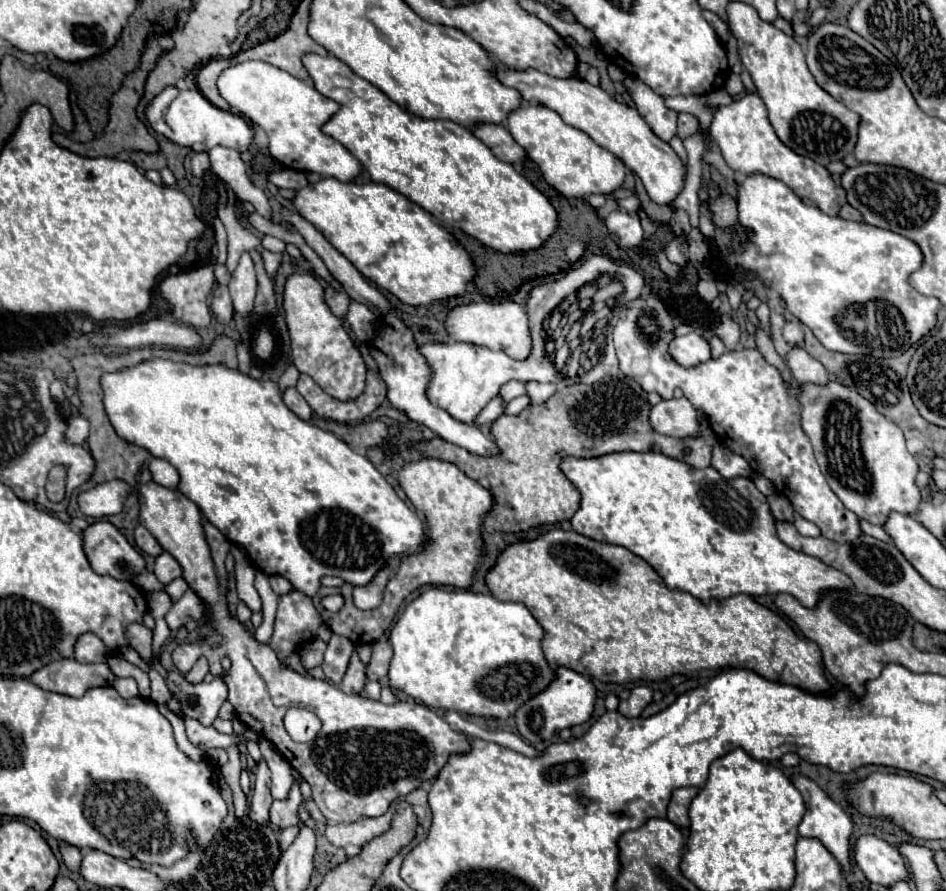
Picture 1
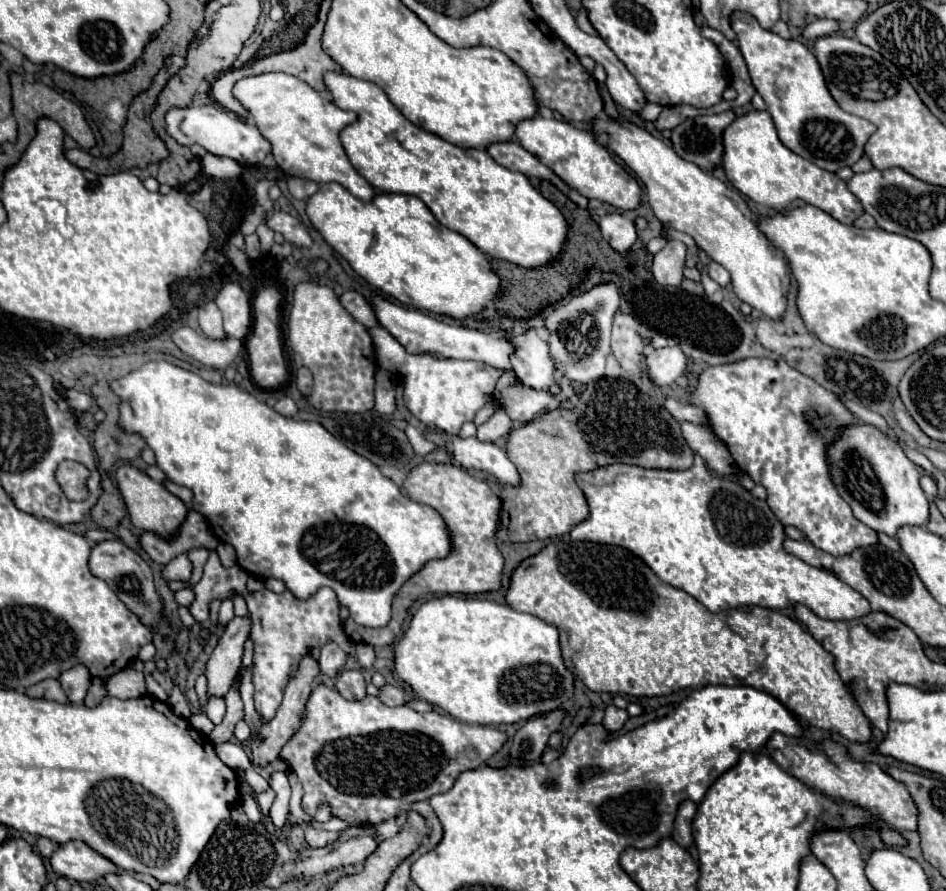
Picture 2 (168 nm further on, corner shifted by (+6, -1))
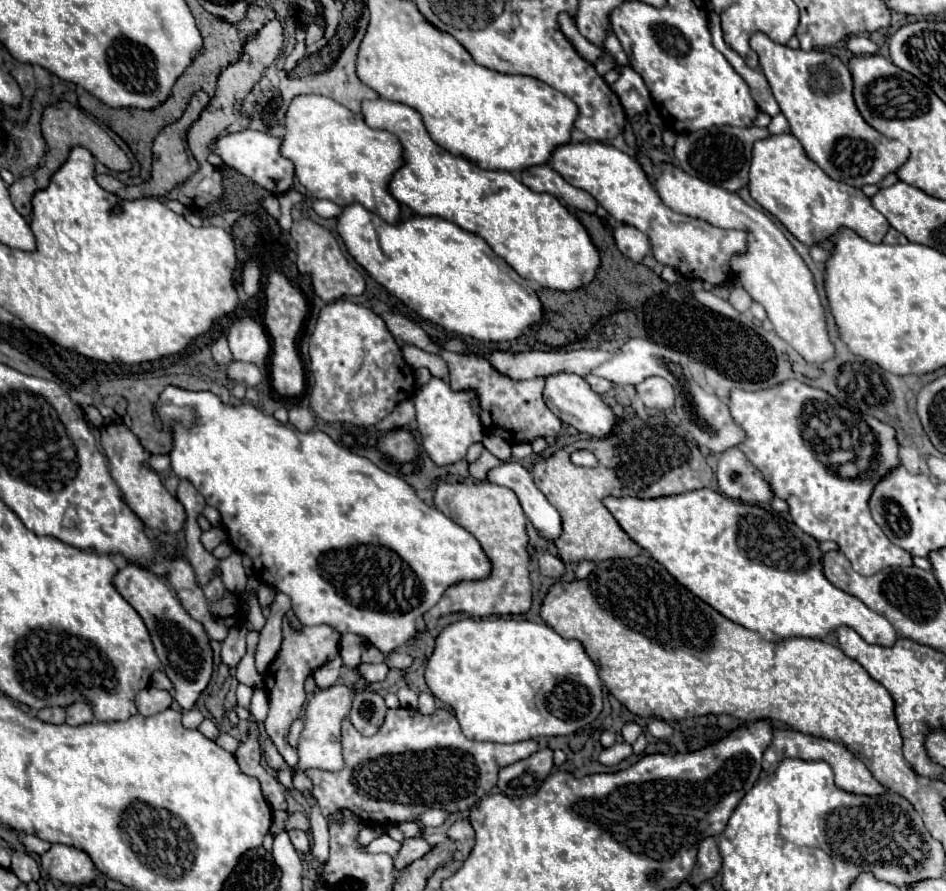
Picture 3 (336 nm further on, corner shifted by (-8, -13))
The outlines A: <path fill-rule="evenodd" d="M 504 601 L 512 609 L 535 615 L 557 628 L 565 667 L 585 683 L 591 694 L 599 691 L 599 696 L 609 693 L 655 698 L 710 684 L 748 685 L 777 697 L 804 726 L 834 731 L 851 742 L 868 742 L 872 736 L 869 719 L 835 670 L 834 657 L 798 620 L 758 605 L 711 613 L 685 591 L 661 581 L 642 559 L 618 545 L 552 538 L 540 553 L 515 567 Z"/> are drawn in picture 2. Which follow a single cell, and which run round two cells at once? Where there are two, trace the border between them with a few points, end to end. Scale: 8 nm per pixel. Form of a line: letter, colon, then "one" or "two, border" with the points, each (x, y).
A: one

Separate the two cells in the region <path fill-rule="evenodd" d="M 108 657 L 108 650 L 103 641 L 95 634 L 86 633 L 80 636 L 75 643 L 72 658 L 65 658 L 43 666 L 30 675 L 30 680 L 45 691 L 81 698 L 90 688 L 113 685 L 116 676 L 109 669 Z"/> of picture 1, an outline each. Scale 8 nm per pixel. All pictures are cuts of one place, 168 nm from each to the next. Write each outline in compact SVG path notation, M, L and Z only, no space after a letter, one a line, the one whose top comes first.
M86 633L78 638L74 646L74 656L76 662L83 664L107 663L108 650L100 638L92 633Z
M73 657L51 662L51 664L43 666L43 668L34 672L33 675L30 675L31 682L40 686L41 689L48 692L55 692L56 694L71 696L72 698L81 698L90 688L111 686L115 678L115 674L109 669L107 663L83 664L76 662Z

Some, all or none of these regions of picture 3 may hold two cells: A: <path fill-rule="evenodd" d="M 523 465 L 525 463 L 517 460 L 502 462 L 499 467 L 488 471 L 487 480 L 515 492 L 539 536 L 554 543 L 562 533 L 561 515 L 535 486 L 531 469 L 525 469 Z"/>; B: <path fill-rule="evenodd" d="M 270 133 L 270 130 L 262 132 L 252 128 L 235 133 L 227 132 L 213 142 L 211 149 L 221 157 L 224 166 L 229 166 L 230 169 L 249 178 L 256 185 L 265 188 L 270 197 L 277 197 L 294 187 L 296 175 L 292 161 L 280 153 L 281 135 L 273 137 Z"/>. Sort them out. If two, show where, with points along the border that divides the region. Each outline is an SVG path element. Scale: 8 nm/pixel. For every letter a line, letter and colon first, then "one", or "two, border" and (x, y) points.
A: one
B: one

